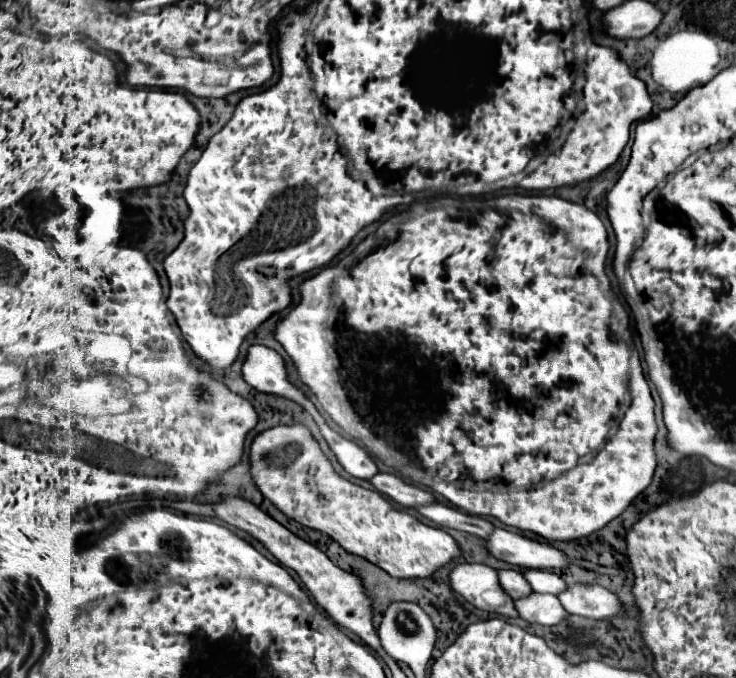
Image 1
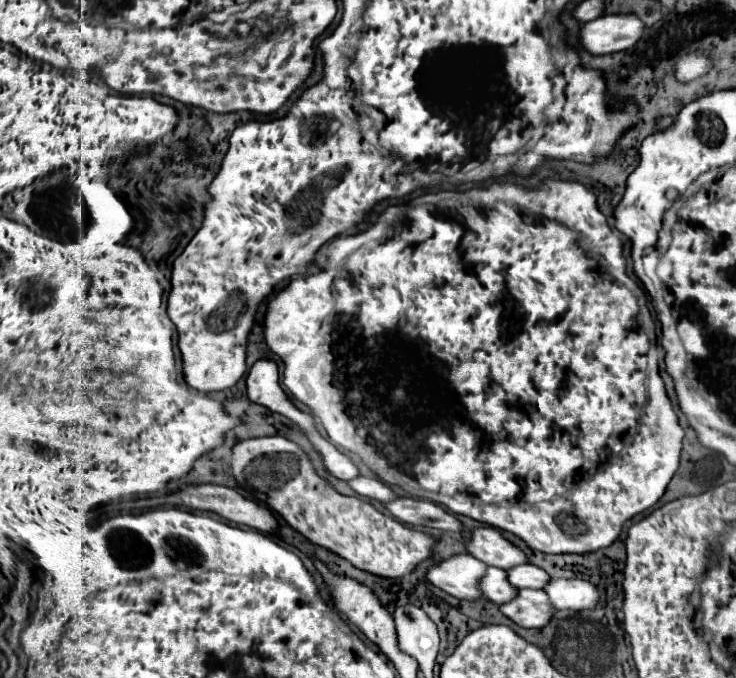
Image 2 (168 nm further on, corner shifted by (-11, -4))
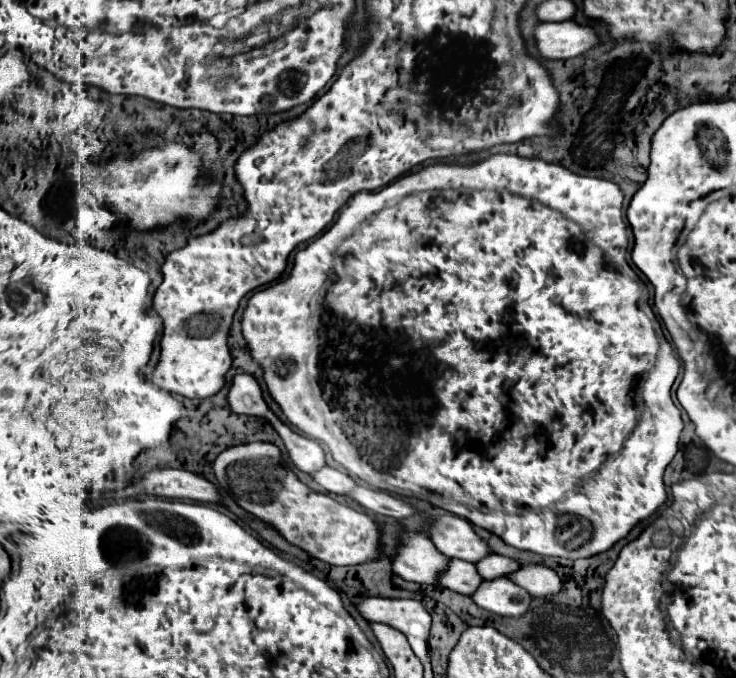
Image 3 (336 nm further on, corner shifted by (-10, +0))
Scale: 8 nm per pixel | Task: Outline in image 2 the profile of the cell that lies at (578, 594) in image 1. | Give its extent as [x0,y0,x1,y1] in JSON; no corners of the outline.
[544,580,598,610]

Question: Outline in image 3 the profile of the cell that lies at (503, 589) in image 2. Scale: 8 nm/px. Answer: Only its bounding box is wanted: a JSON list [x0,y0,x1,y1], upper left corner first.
[439,560,483,594]

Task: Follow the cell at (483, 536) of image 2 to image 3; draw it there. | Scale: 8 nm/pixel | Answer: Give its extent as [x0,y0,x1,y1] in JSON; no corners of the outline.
[429,516,493,562]

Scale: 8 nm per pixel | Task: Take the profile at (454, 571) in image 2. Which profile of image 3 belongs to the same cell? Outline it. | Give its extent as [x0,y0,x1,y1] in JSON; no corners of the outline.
[393,532,451,586]

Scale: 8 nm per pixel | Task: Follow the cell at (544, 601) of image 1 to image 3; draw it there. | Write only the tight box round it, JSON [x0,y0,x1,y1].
[471,578,533,618]

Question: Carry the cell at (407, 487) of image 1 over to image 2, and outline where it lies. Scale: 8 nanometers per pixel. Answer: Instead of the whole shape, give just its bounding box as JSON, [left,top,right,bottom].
[348,476,396,502]

